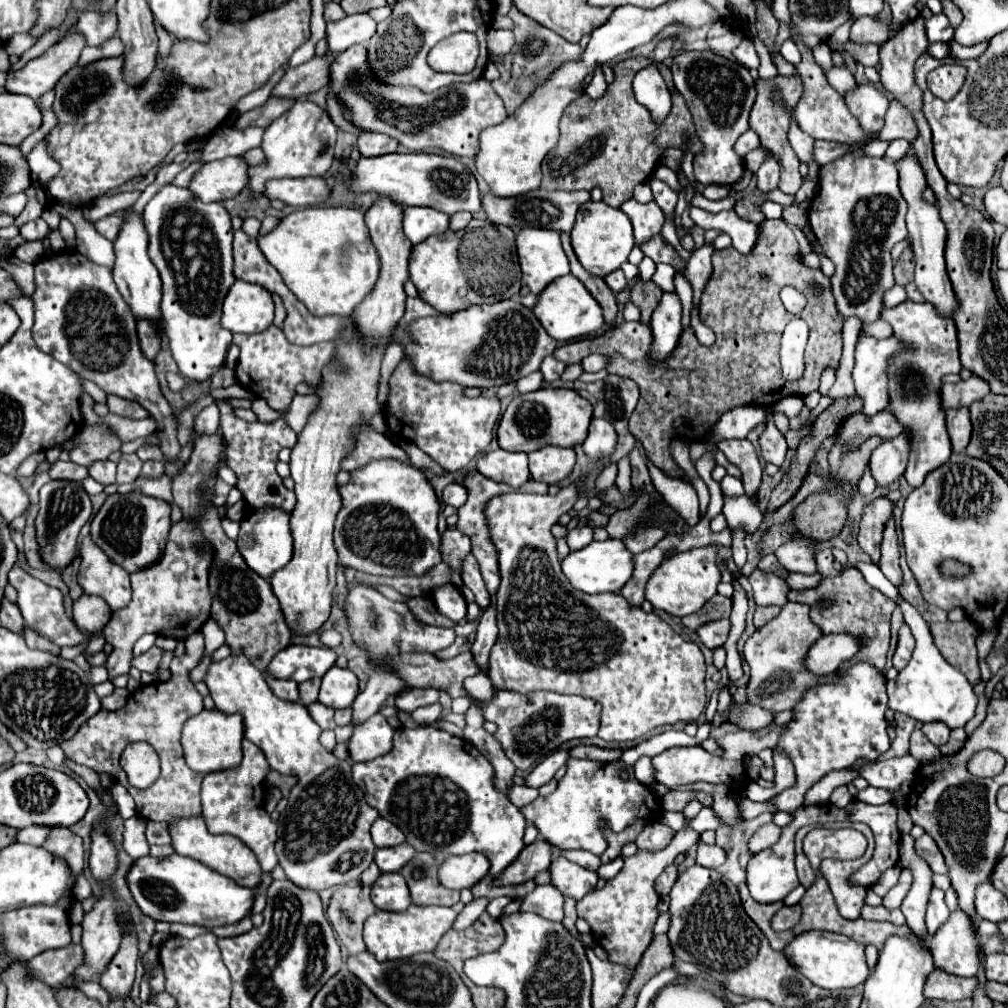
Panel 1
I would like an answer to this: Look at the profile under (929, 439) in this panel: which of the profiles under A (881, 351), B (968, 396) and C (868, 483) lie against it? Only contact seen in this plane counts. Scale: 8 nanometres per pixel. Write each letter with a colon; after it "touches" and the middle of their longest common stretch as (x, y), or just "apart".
A: touches (886, 378)
B: touches (941, 398)
C: apart

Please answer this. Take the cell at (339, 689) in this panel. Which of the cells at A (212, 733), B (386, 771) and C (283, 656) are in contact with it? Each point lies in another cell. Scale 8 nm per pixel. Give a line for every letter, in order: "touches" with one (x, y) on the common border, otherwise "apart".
A: apart
B: apart
C: touches (327, 669)

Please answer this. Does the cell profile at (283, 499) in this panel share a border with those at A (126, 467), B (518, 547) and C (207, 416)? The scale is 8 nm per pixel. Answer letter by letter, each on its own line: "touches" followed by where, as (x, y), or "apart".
A: apart
B: apart
C: touches (220, 415)

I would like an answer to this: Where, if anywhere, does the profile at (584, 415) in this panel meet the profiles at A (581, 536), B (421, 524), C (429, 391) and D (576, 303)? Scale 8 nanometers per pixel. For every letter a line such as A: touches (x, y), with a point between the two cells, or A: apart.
A: apart
B: apart
C: touches (497, 423)
D: apart

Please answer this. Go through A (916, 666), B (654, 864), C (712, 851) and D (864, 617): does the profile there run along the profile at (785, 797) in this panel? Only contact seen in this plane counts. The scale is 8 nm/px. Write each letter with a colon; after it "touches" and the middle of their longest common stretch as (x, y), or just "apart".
A: touches (886, 694)
B: apart
C: apart
D: touches (862, 662)

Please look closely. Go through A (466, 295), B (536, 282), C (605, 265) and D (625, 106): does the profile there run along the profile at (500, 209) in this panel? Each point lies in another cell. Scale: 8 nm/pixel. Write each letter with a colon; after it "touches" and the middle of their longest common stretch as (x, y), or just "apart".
A: touches (500, 224)
B: touches (540, 228)
C: touches (576, 214)
D: touches (564, 190)

